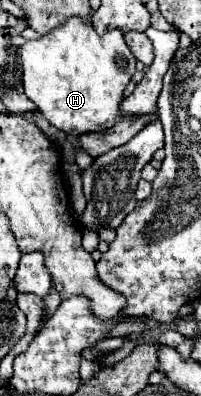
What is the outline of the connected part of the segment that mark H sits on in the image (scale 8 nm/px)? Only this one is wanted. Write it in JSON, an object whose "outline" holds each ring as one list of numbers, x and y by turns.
{"outline":[[78,17,46,33,42,39,26,41,26,45,20,47,20,59,24,67,22,85,26,97,36,105,36,109,50,125,64,131,66,135,76,137,84,133,106,131,116,123,120,101,124,99,124,89,136,71,136,59,124,43,124,35,118,29,112,29,104,33,104,37,100,37,90,23,82,23]]}

